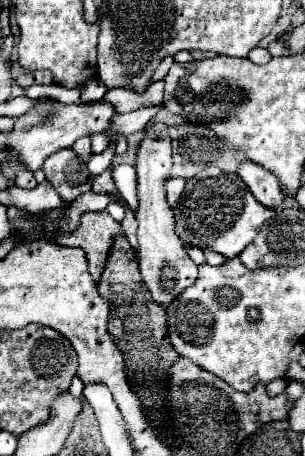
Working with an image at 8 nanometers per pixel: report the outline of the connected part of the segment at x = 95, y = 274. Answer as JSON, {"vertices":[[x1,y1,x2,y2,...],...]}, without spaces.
{"vertices":[[94,211,94,213,82,213,78,229,72,231,72,235,56,235,54,243,84,249,88,257,90,275,98,285,100,271,104,271,106,257,118,235,124,235,120,223,116,223,108,215,108,211]]}

